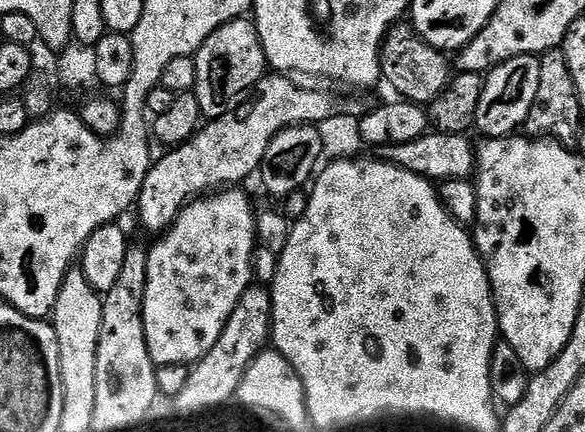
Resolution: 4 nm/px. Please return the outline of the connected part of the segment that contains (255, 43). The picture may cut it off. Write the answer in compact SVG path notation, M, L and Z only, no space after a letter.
M244 16L233 19L217 28L193 55L196 66L196 82L193 93L201 104L201 112L214 120L226 114L265 77L268 69L263 42L254 21Z

